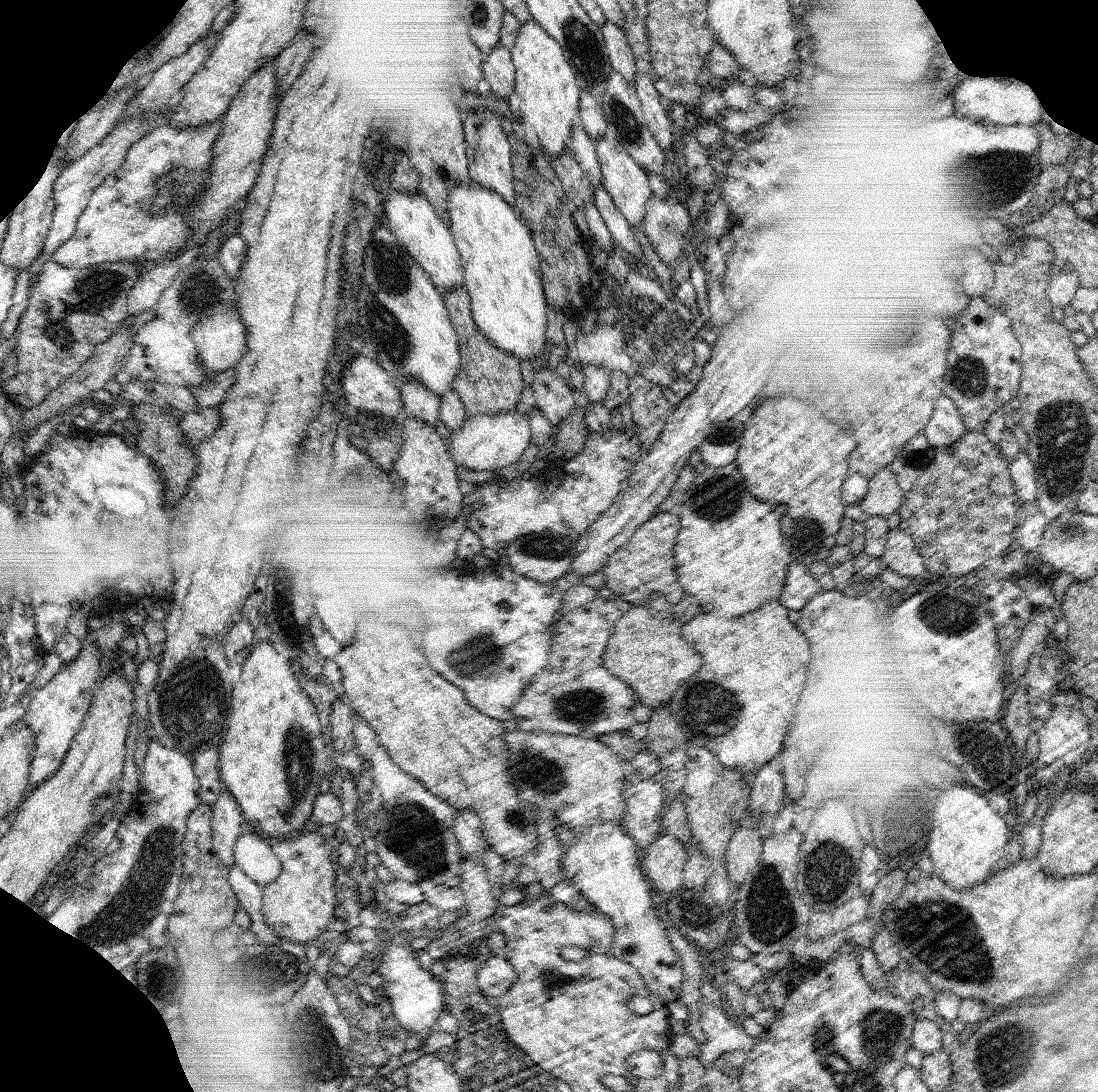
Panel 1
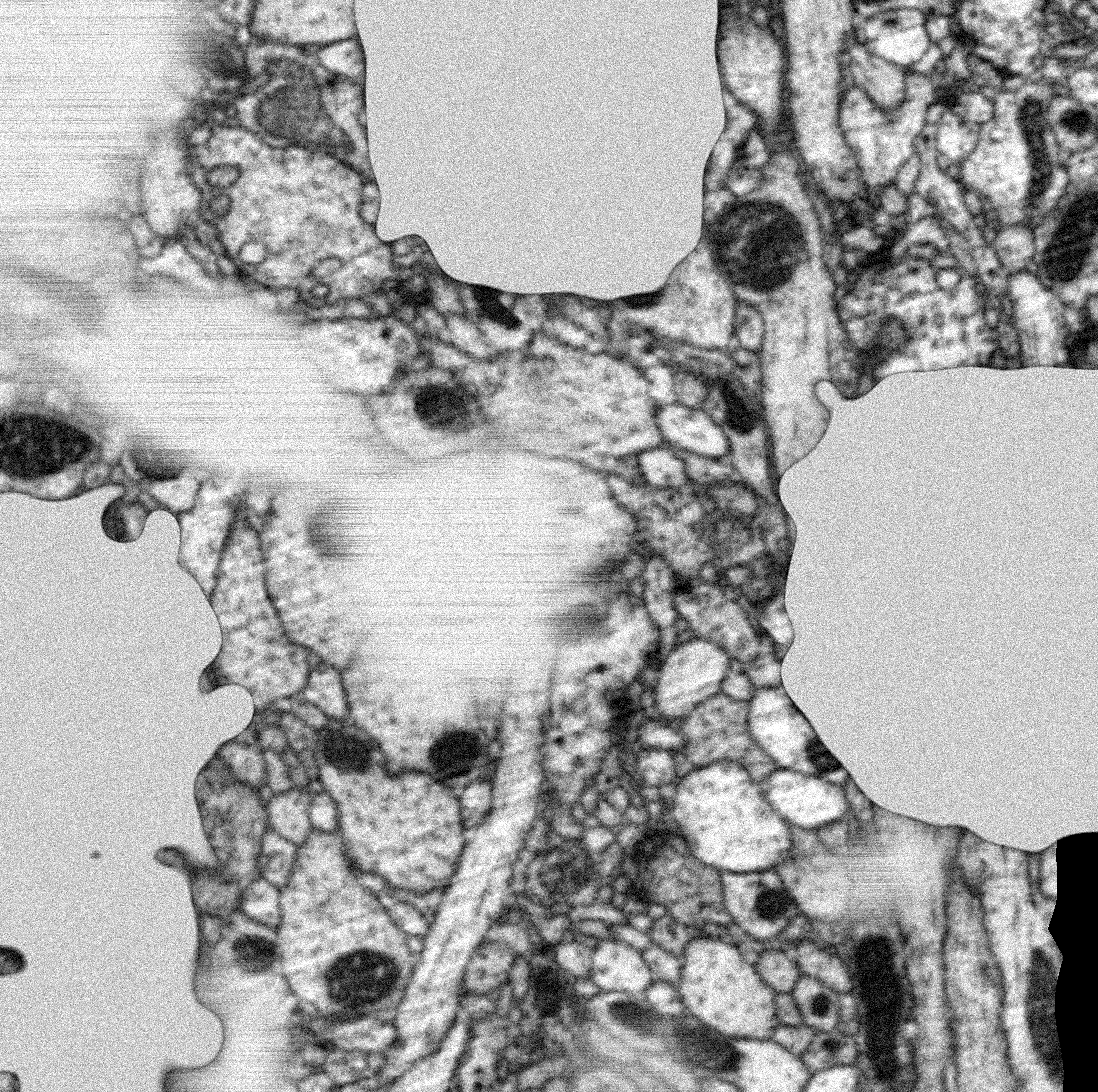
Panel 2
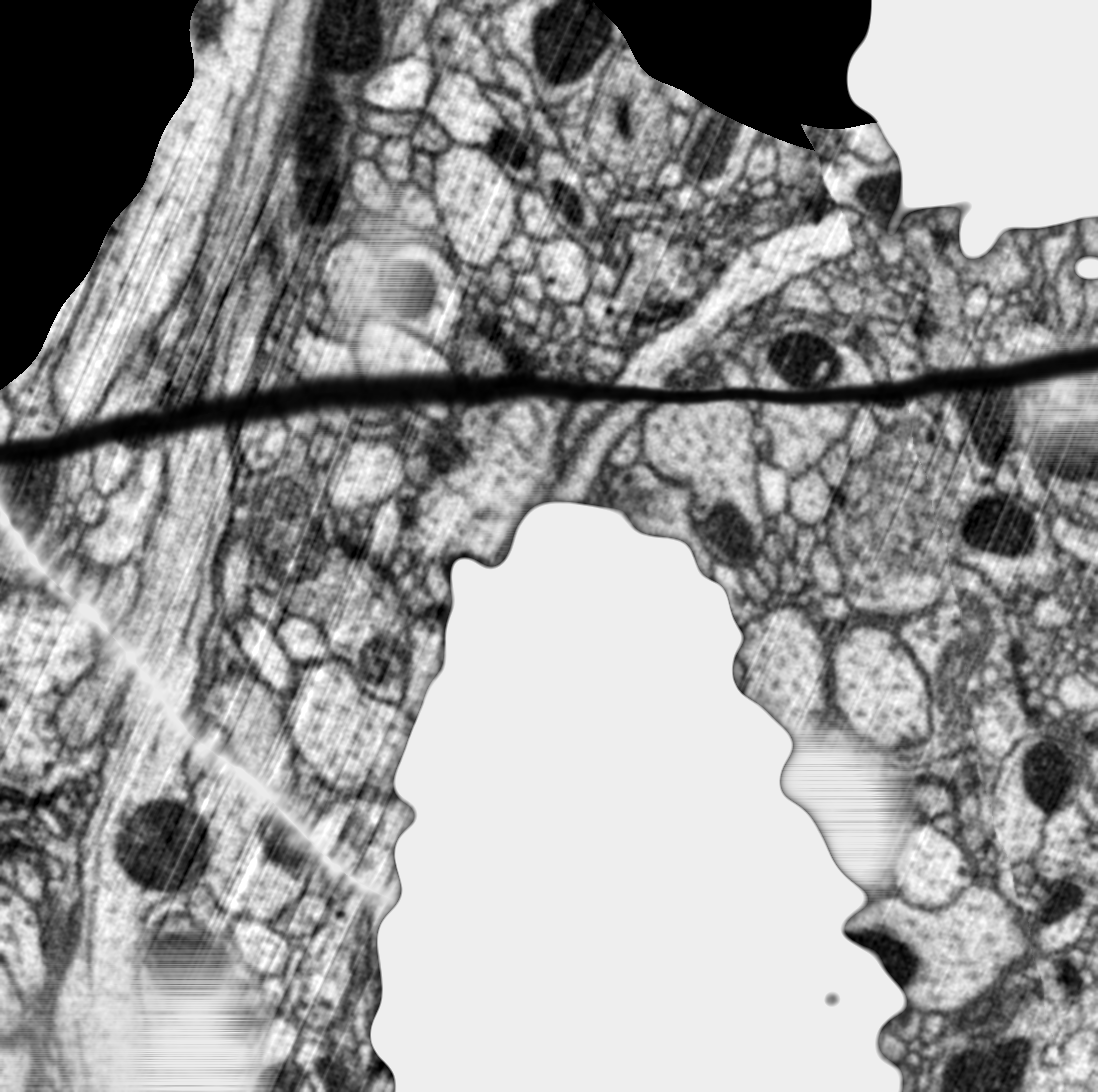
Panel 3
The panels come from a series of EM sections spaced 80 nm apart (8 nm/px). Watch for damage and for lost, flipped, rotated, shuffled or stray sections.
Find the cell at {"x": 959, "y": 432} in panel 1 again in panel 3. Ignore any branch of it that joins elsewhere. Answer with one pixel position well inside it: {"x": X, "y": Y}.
{"x": 862, "y": 433}

